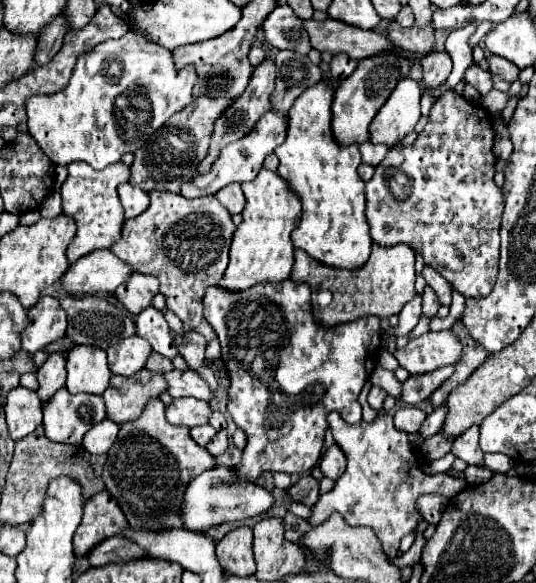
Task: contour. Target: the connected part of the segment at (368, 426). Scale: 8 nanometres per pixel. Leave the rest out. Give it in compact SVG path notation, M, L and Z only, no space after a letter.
M379 413L379 417L373 423L357 423L357 425L349 425L341 419L341 415L329 415L329 425L335 437L335 443L343 449L343 453L347 455L347 469L343 473L341 479L335 481L335 489L321 495L319 501L313 507L313 515L309 517L309 523L321 523L325 521L333 511L339 511L345 521L349 525L357 525L357 527L371 527L377 535L377 539L381 539L383 551L391 551L391 557L395 557L399 553L399 541L403 535L413 533L417 523L421 521L421 515L415 509L415 501L419 495L423 493L437 493L437 495L445 495L447 499L453 499L453 495L461 493L467 487L465 479L457 479L451 475L425 475L421 471L423 467L423 455L415 453L413 447L407 441L407 433L405 431L397 431L393 425L393 417L389 413Z

